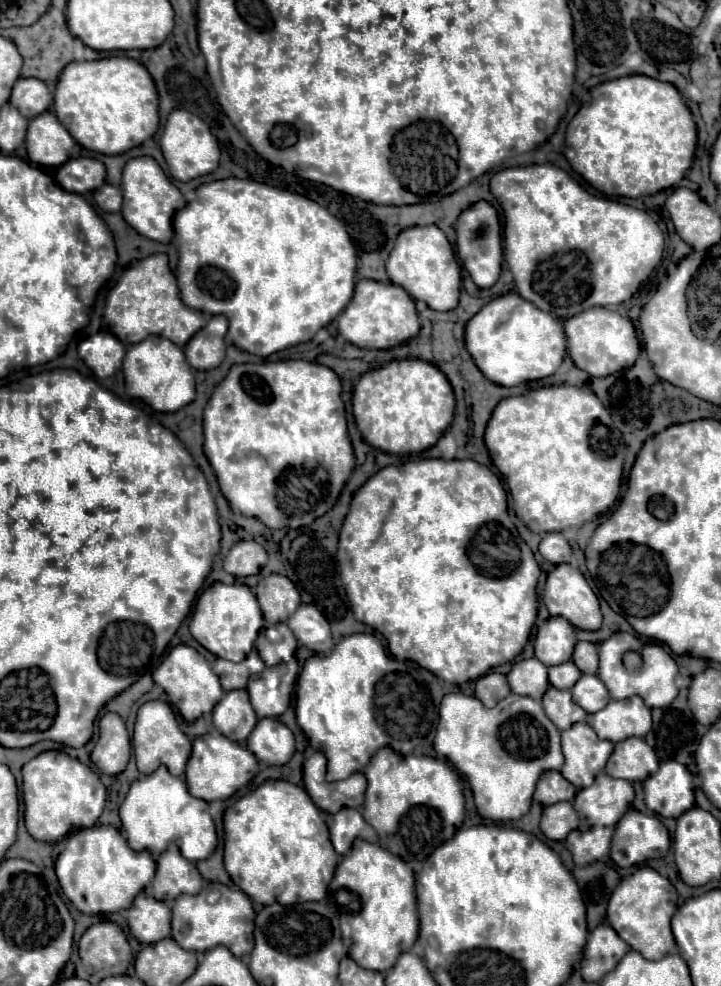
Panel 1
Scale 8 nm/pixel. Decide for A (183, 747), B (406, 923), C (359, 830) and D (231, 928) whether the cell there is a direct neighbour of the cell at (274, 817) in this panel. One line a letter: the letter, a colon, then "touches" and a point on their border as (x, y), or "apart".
A: apart
B: touches (333, 875)
C: touches (329, 836)
D: touches (245, 893)

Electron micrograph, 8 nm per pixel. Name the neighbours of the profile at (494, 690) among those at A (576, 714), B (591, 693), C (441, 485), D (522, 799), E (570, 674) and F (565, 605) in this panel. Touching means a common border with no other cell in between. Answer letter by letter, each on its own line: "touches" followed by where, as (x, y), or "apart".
A: apart
B: apart
C: touches (483, 675)
D: touches (490, 707)
E: apart
F: apart

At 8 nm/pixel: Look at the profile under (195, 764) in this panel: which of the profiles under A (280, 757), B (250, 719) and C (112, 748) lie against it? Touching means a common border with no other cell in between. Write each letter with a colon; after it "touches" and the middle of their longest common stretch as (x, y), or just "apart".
A: touches (253, 754)
B: touches (229, 738)
C: apart

